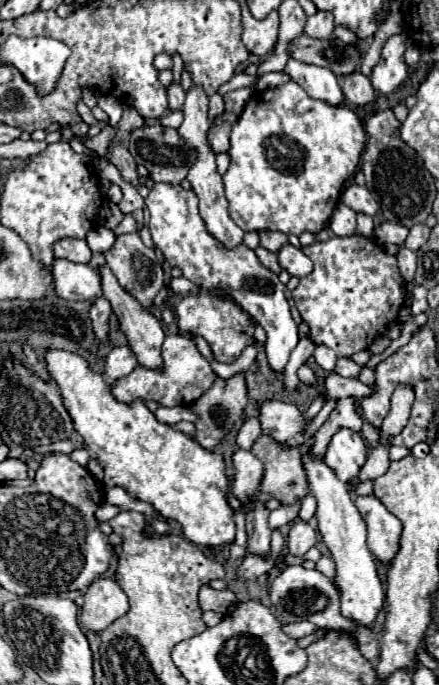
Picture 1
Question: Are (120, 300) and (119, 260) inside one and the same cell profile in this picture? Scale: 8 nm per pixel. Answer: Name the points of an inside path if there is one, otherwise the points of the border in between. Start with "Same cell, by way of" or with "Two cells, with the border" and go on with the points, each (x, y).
Two cells, with the border (106, 265), (108, 269), (111, 269), (116, 281), (118, 281), (123, 290), (131, 294), (143, 308), (151, 309)

